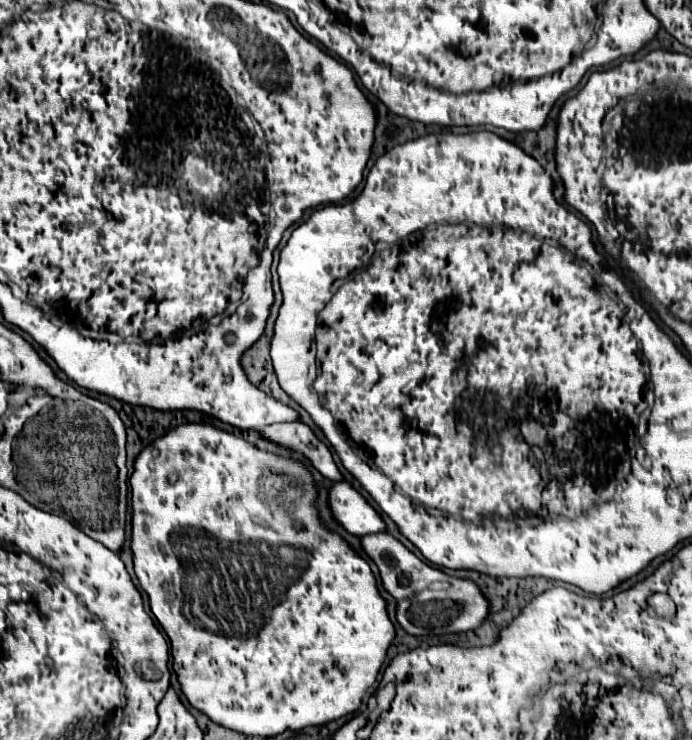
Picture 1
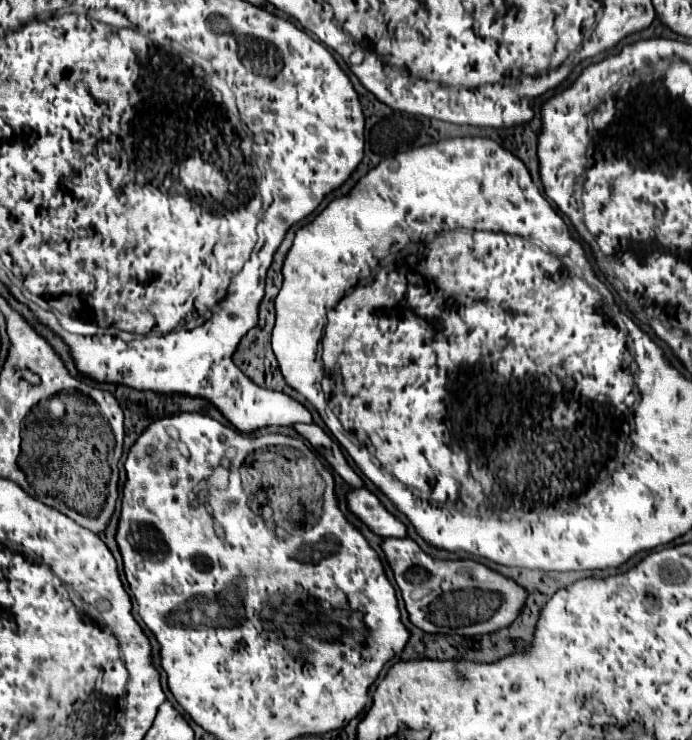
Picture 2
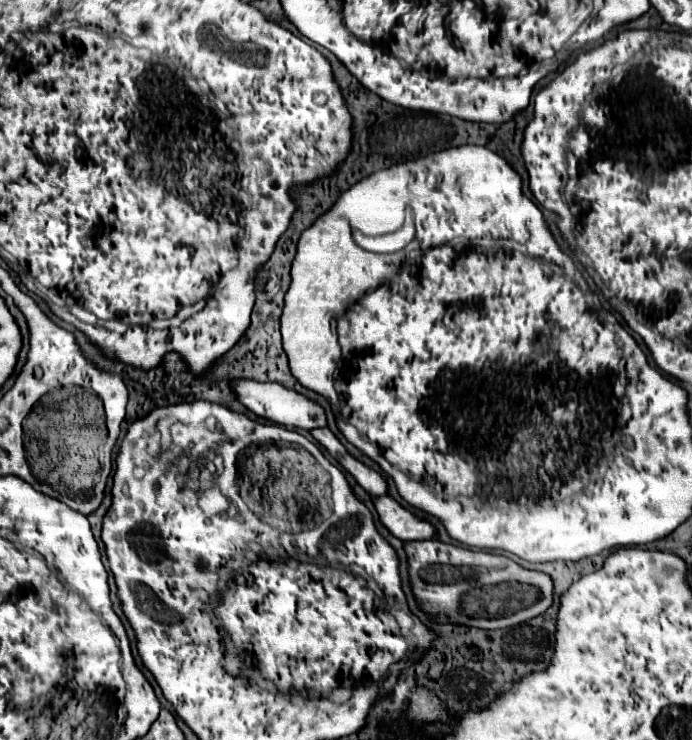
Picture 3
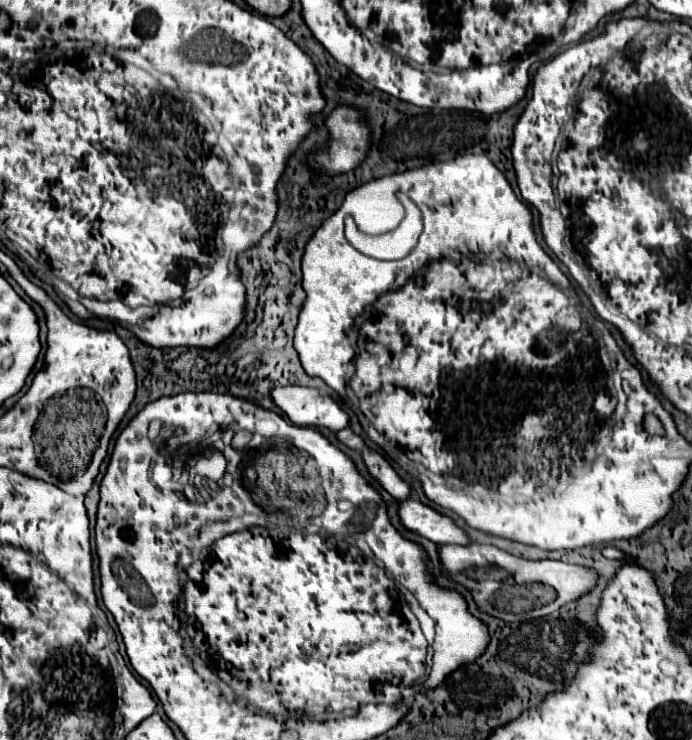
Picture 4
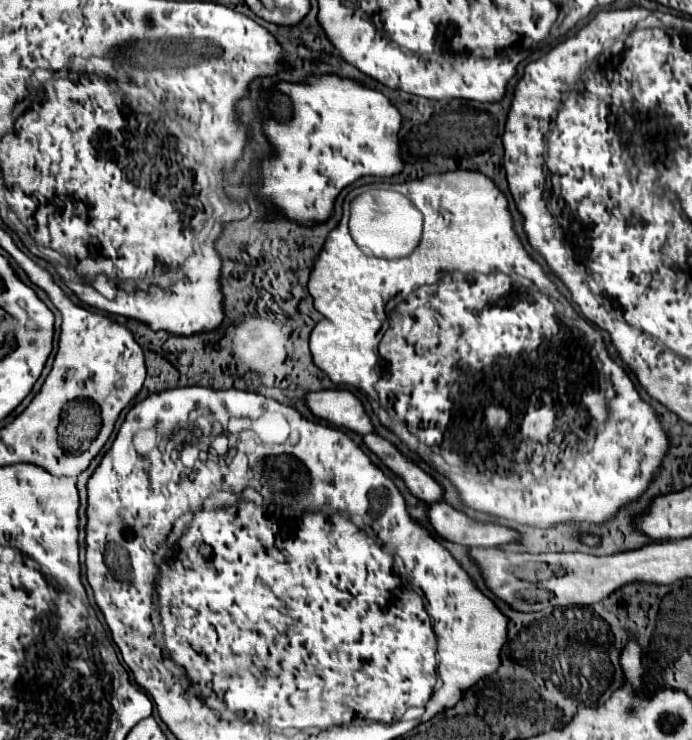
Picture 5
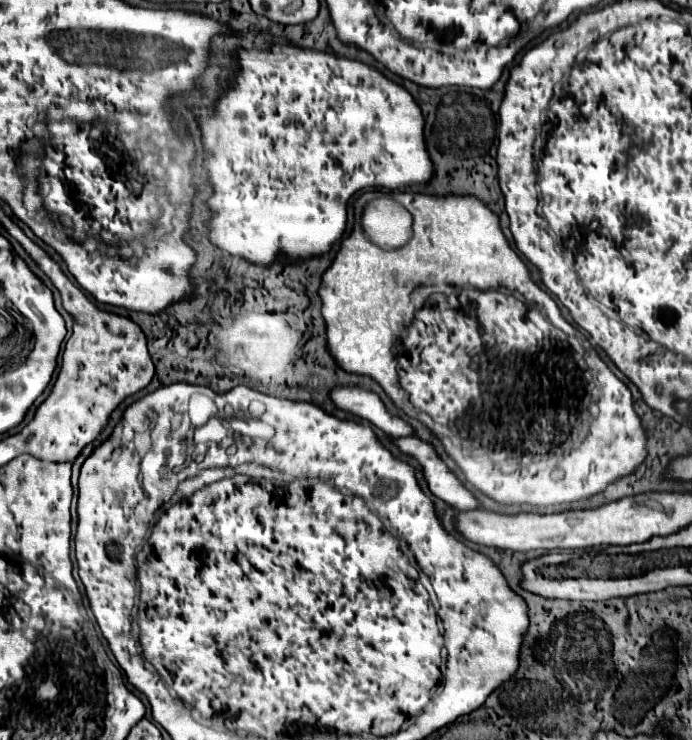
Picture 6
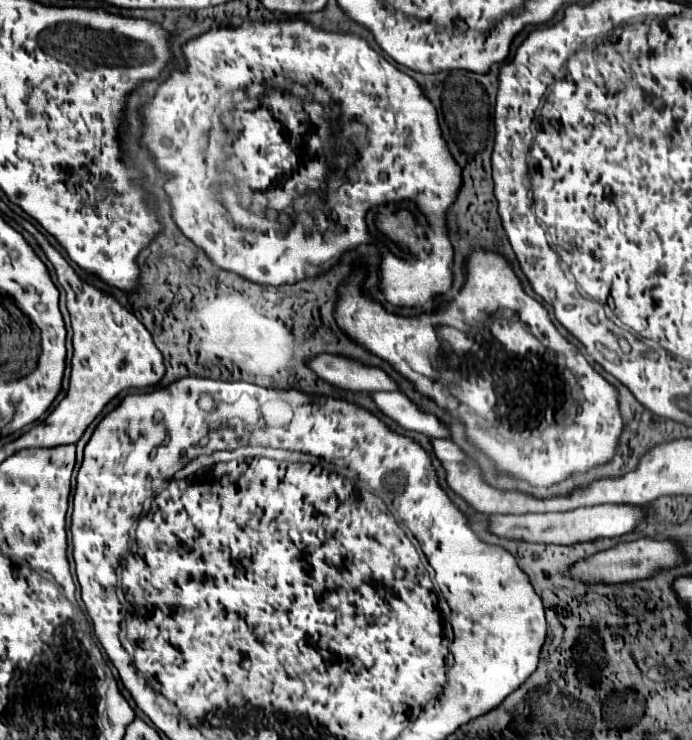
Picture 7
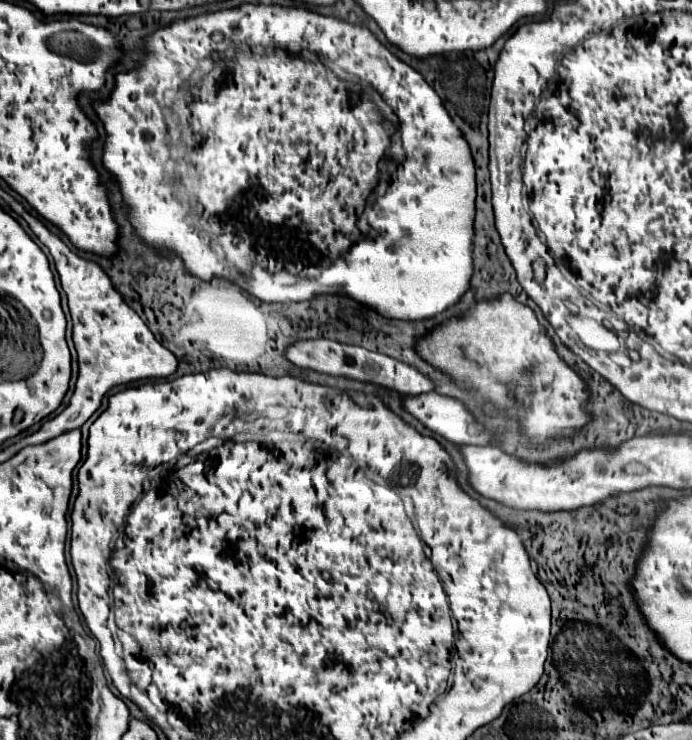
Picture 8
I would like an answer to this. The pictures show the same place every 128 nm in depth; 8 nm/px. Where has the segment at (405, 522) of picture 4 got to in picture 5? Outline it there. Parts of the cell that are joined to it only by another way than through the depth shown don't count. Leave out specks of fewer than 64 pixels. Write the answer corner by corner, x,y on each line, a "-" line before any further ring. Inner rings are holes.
434,502
428,508
428,520
430,526
436,530
436,534
448,542
456,542
462,546
500,546
506,542
512,542
518,538
514,530
488,524
488,522
476,522
468,518
464,512
448,506
446,502

